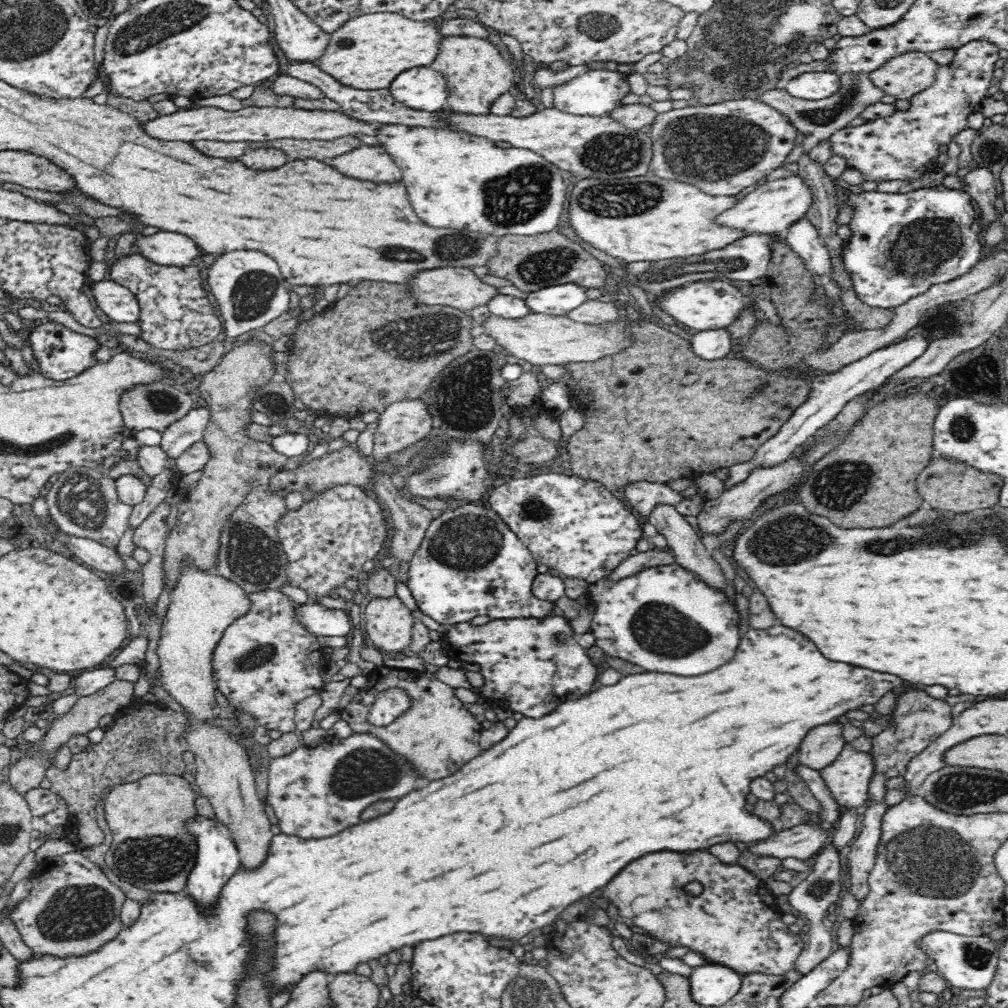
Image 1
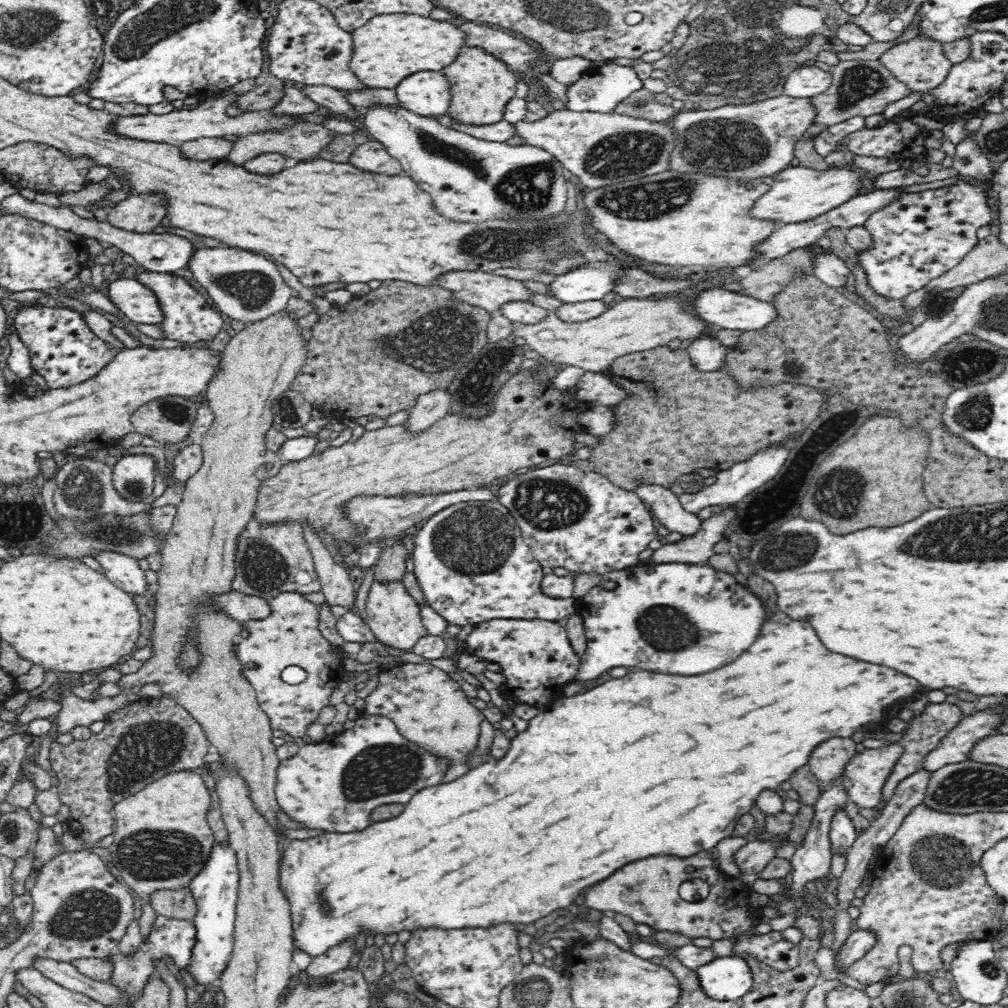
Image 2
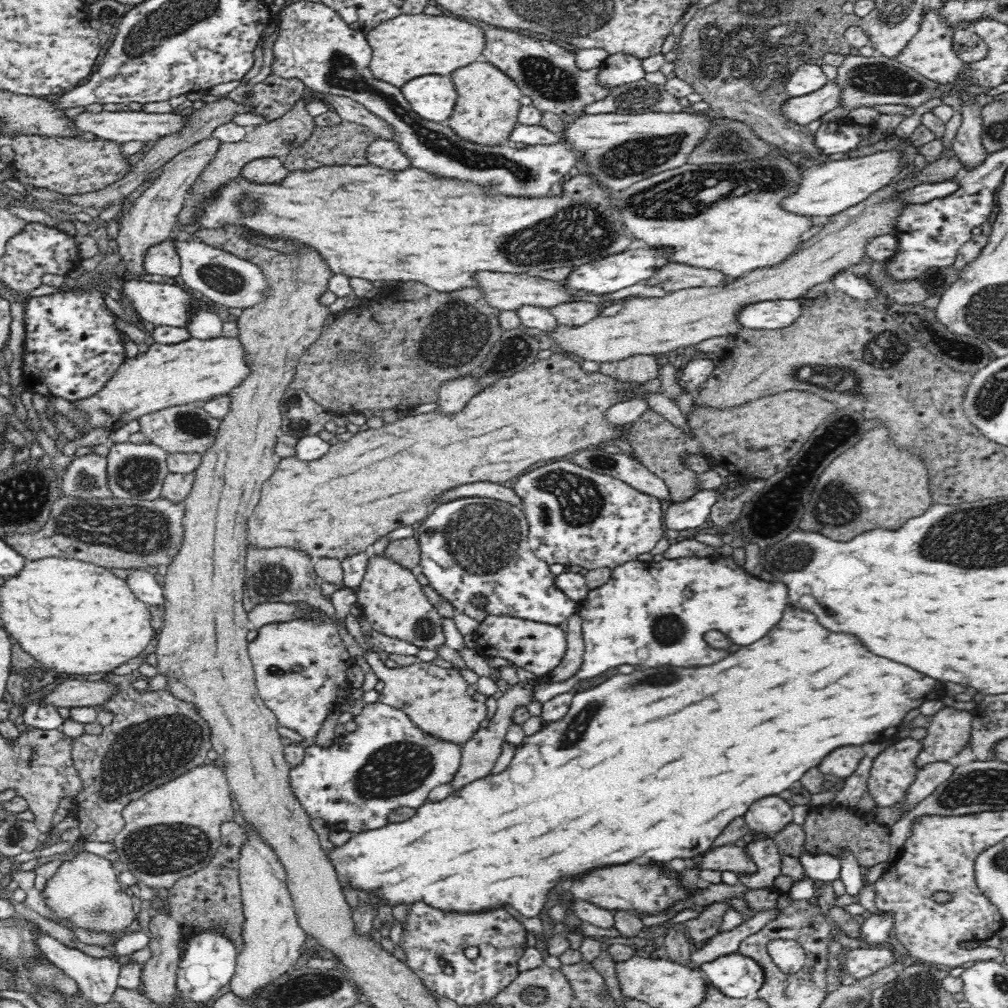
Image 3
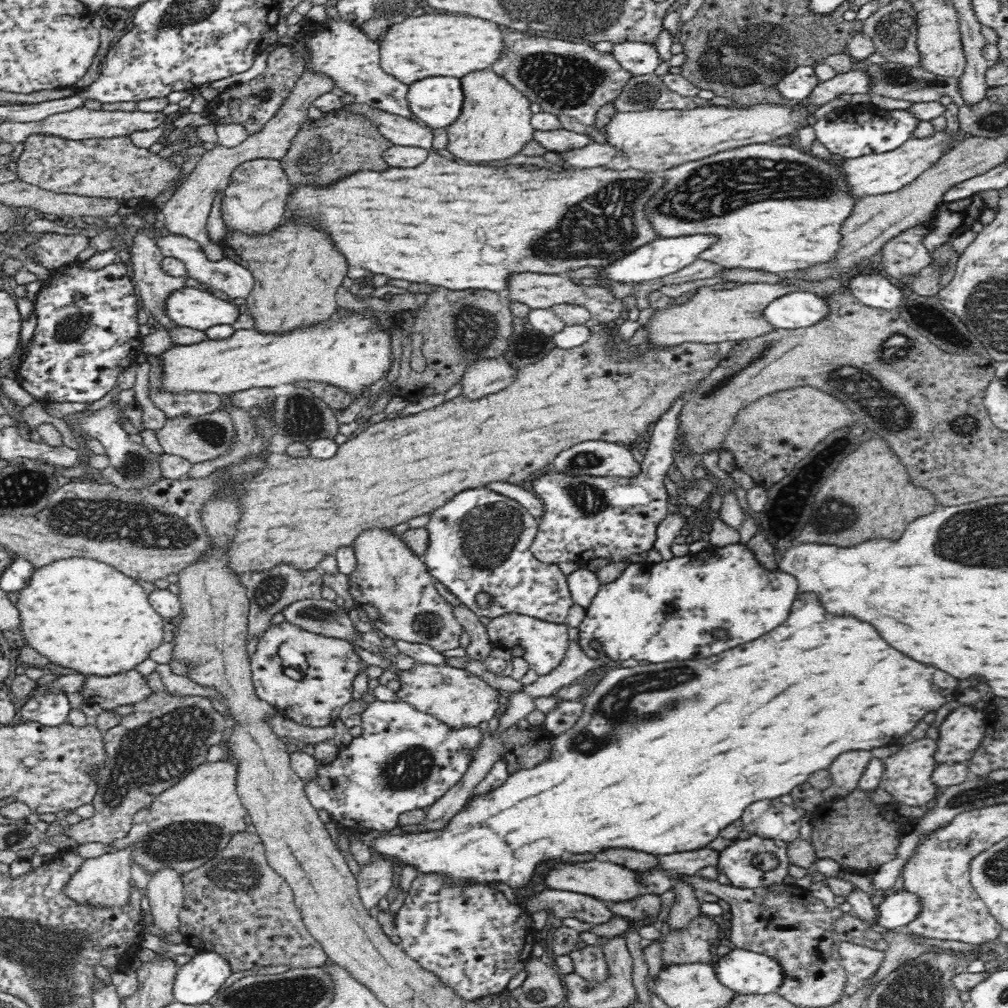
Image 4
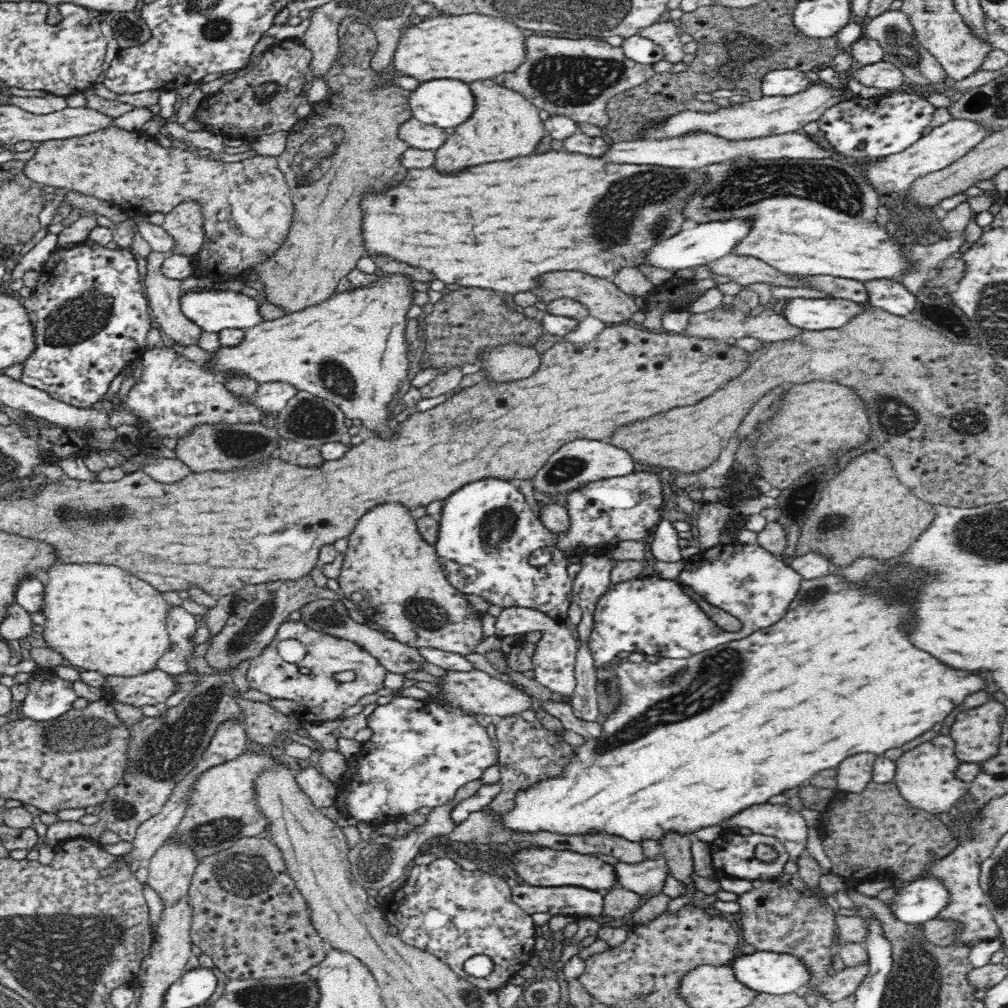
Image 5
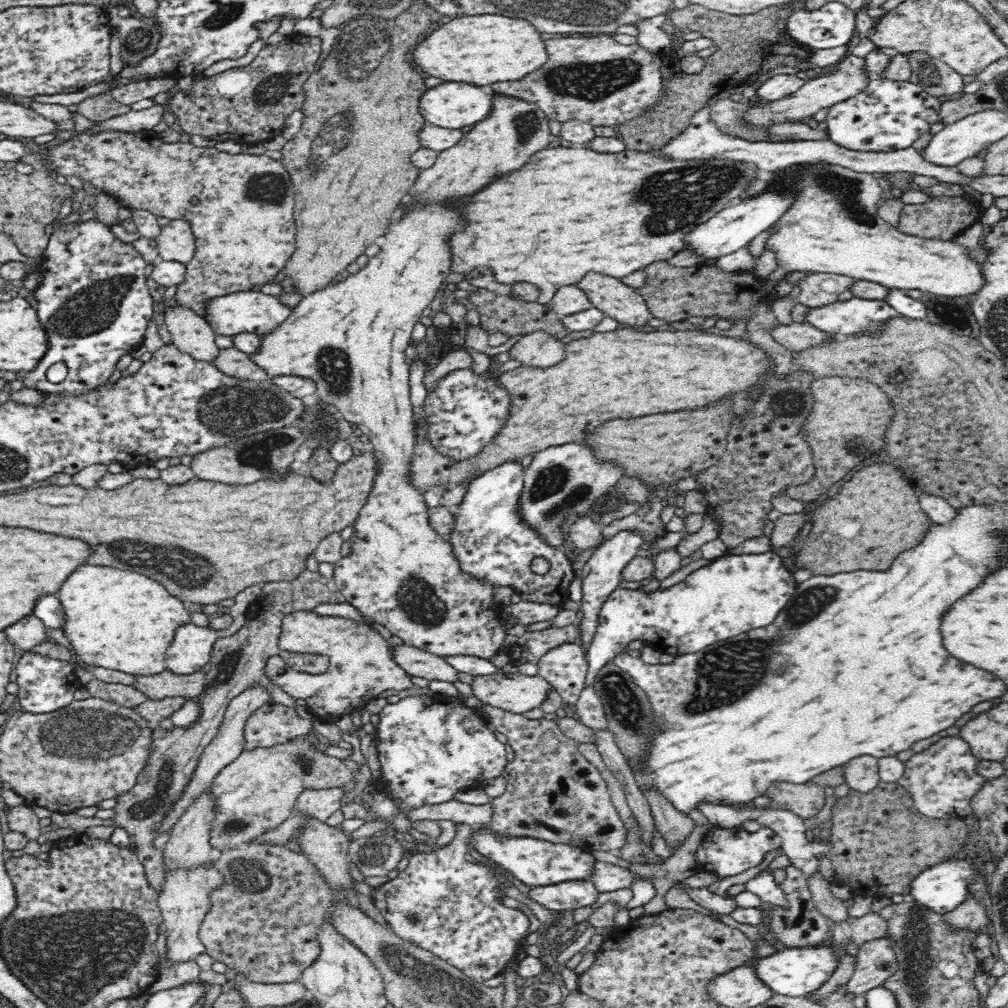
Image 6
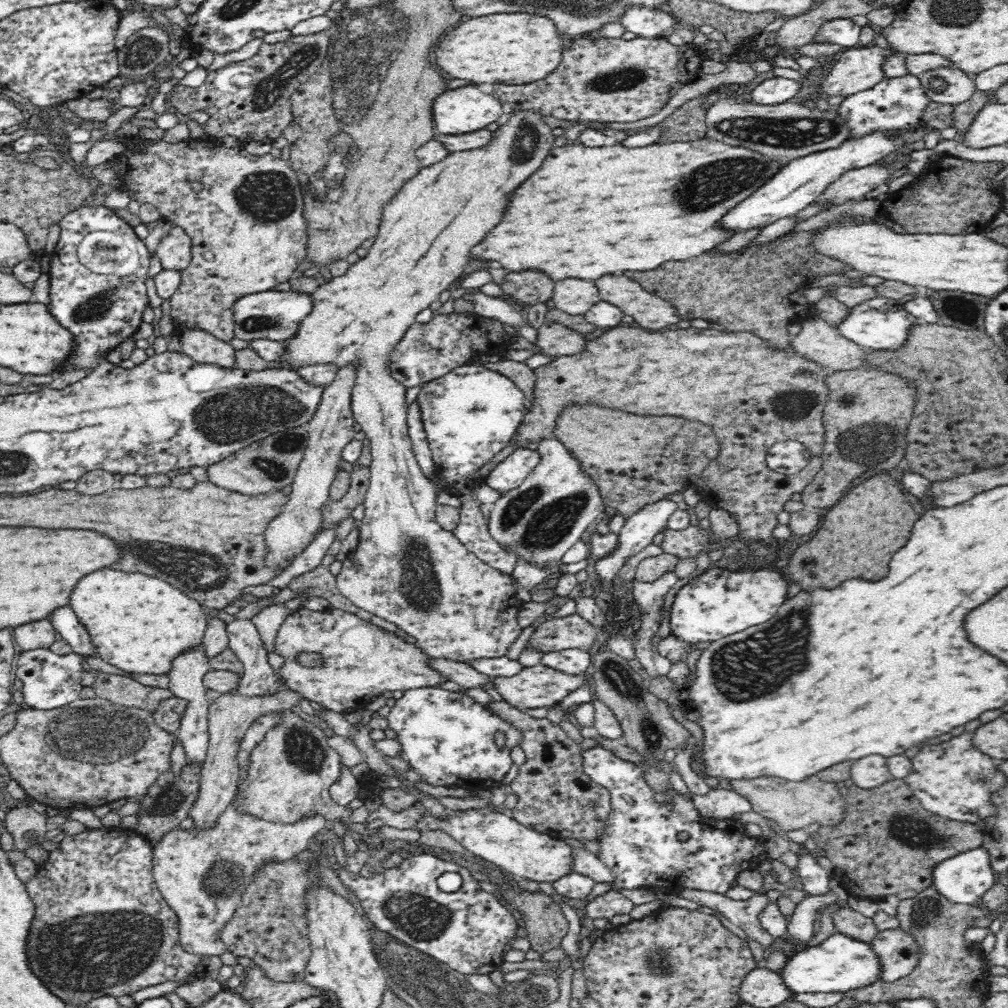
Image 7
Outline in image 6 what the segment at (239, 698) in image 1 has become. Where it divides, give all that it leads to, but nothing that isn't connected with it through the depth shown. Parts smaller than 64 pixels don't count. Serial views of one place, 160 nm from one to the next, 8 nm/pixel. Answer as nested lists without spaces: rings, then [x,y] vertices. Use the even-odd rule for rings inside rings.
[[[300,610],[288,614],[281,622],[278,644],[282,650],[328,654],[330,668],[326,674],[304,676],[302,672],[290,670],[277,654],[266,664],[270,679],[294,698],[302,698],[309,709],[319,718],[334,720],[355,709],[363,708],[386,690],[410,690],[414,678],[404,667],[394,661],[394,650],[390,641],[374,630],[372,625],[362,624],[342,616],[320,616],[316,612]]]

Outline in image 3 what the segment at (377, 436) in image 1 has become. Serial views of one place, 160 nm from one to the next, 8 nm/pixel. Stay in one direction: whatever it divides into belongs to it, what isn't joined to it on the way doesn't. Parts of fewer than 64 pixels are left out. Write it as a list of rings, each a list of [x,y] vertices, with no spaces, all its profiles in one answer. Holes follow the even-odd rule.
[[[468,374],[444,382],[441,386],[437,409],[449,414],[462,411],[471,399],[481,392],[480,381],[479,376]]]

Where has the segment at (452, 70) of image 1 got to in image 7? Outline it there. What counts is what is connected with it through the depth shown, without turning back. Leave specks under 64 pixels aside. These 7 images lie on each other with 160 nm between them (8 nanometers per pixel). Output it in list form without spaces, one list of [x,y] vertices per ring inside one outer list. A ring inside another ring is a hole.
[[[515,110],[510,113],[505,124],[502,124],[495,132],[495,138],[492,142],[488,142],[482,148],[476,150],[466,150],[464,152],[454,152],[446,156],[444,160],[437,162],[429,167],[422,167],[414,178],[394,195],[394,198],[389,198],[388,202],[383,204],[381,210],[382,222],[379,222],[378,234],[375,234],[375,239],[372,247],[369,249],[365,257],[359,259],[356,263],[350,265],[350,268],[343,274],[337,277],[332,277],[328,282],[319,284],[318,288],[313,292],[314,310],[310,316],[306,316],[302,320],[300,326],[301,330],[294,339],[286,341],[288,354],[286,361],[293,368],[300,368],[308,366],[308,364],[337,364],[339,368],[344,368],[346,364],[357,364],[358,377],[356,384],[354,384],[352,394],[352,409],[354,420],[361,425],[361,430],[365,432],[365,436],[370,440],[371,444],[371,460],[368,461],[370,478],[368,488],[365,493],[364,517],[359,526],[359,543],[354,552],[343,557],[343,567],[341,572],[336,576],[337,585],[340,592],[352,601],[358,608],[362,608],[371,614],[376,614],[380,618],[388,620],[398,625],[398,628],[405,631],[408,635],[416,638],[416,645],[422,647],[428,655],[435,659],[444,659],[458,662],[469,662],[469,660],[480,660],[480,658],[496,658],[508,654],[510,646],[522,636],[522,626],[518,622],[518,614],[520,609],[524,606],[524,602],[520,601],[517,597],[516,586],[514,586],[514,578],[512,573],[498,570],[496,567],[490,566],[488,563],[482,562],[472,551],[466,548],[466,545],[460,542],[460,539],[454,535],[453,531],[443,530],[440,523],[436,520],[437,495],[440,492],[435,482],[428,479],[422,471],[422,468],[417,462],[417,458],[413,453],[410,437],[407,433],[407,404],[406,392],[401,383],[395,382],[390,373],[388,373],[388,356],[392,352],[392,348],[402,340],[402,335],[408,330],[410,323],[415,320],[418,311],[424,310],[424,307],[429,307],[432,302],[438,300],[441,292],[444,292],[458,278],[465,276],[469,270],[464,270],[464,266],[470,262],[472,250],[488,236],[488,232],[492,232],[492,228],[496,224],[500,224],[504,220],[504,214],[512,202],[512,192],[516,192],[520,188],[520,184],[524,184],[544,162],[544,158],[548,156],[548,152],[552,150],[552,142],[554,142],[553,130],[544,122],[542,115],[537,112],[530,112],[529,110]]]

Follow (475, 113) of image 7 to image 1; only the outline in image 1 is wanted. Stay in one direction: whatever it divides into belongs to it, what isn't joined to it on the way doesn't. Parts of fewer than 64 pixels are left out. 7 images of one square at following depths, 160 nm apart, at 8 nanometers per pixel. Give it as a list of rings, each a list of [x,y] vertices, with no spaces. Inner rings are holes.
[[[431,66],[398,74],[389,89],[398,102],[414,110],[438,112],[447,108],[449,92],[446,79]]]

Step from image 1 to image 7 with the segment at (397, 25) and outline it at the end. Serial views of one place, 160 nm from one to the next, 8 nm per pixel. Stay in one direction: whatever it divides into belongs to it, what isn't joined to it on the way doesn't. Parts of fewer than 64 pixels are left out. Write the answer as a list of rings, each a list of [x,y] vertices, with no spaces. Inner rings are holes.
[[[498,13],[498,14],[490,14],[488,16],[482,16],[482,18],[472,18],[472,20],[468,20],[468,22],[464,22],[462,26],[458,26],[458,30],[454,30],[454,34],[446,34],[446,42],[442,42],[440,46],[438,46],[436,52],[438,52],[438,66],[440,66],[440,62],[442,62],[442,70],[449,78],[461,78],[465,79],[468,82],[472,82],[473,84],[484,84],[484,82],[488,82],[488,84],[495,85],[496,83],[507,84],[507,85],[526,85],[536,80],[542,80],[542,78],[546,78],[546,76],[550,76],[554,70],[558,68],[560,62],[562,62],[562,54],[564,54],[564,50],[566,49],[566,42],[564,42],[564,36],[562,36],[562,32],[558,30],[556,27],[556,23],[554,23],[554,19],[550,19],[550,17],[546,15],[532,14],[532,13]]]

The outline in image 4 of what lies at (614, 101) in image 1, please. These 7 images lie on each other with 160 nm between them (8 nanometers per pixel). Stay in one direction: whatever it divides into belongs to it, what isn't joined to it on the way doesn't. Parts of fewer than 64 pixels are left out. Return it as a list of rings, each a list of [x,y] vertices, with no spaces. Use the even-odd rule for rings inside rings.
[[[626,41],[613,44],[612,51],[614,58],[632,71],[634,76],[655,72],[662,62],[656,43]]]

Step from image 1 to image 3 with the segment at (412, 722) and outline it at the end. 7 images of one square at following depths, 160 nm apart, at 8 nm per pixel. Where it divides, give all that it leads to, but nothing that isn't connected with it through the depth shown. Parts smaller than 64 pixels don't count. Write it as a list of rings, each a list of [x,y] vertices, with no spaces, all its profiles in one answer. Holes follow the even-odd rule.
[[[374,648],[363,652],[363,656],[371,666],[371,671],[385,684],[379,692],[378,700],[404,709],[412,721],[426,733],[464,744],[480,729],[480,722],[486,720],[486,698],[473,693],[472,685],[464,680],[464,676],[454,666],[442,668],[431,662],[418,660],[409,666],[388,668]]]

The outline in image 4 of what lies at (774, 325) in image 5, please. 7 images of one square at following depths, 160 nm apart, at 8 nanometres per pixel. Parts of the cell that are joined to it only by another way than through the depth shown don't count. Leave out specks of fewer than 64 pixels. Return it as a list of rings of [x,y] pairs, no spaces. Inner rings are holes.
[[[742,283],[732,289],[714,290],[702,287],[682,304],[674,304],[670,298],[659,289],[650,291],[649,304],[654,310],[646,323],[651,335],[648,342],[662,346],[676,346],[684,342],[716,344],[725,341],[746,341],[778,330],[764,317],[766,307],[779,296],[784,296],[793,290],[793,286],[766,283]]]

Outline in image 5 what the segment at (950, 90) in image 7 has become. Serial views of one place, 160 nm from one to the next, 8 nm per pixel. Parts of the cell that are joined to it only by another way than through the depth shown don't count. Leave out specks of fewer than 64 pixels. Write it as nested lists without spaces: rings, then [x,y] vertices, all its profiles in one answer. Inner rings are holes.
[[[899,9],[886,10],[869,19],[869,22],[864,25],[864,36],[876,39],[882,45],[888,60],[896,67],[900,67],[904,73],[905,86],[909,89],[915,85],[918,88],[920,86],[938,86],[938,84],[944,84],[952,79],[942,67],[942,63],[916,40],[914,29],[907,21],[907,16],[903,16]]]

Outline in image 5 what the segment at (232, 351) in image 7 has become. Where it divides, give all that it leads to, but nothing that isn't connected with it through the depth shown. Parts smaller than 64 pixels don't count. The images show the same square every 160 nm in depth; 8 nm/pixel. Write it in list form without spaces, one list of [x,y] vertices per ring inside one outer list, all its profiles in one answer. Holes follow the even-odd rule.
[[[152,250],[146,258],[146,278],[144,278],[144,284],[147,286],[146,290],[148,293],[146,297],[148,297],[148,304],[152,309],[156,322],[159,324],[159,329],[164,334],[166,342],[173,342],[180,347],[199,347],[205,331],[182,311],[182,303],[180,303],[182,280],[170,280],[162,276],[161,264],[167,256],[167,254]]]

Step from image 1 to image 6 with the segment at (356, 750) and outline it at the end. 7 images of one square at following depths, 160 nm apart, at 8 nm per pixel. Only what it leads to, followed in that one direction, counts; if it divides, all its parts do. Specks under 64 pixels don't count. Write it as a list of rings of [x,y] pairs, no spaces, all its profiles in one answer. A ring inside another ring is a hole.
[[[420,693],[388,703],[379,713],[376,735],[378,760],[382,778],[386,780],[386,790],[393,792],[394,798],[409,807],[448,803],[457,790],[483,788],[488,780],[502,776],[508,764],[506,746],[488,726],[482,710],[470,708],[454,696]]]

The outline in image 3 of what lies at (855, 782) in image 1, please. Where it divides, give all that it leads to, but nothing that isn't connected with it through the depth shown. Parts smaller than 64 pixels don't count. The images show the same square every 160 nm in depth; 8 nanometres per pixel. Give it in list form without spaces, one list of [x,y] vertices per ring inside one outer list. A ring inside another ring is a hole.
[[[892,734],[888,740],[891,743],[890,746],[880,752],[880,754],[873,759],[872,770],[870,770],[870,780],[868,780],[868,792],[878,806],[889,807],[894,806],[894,804],[900,804],[900,802],[904,802],[904,800],[906,800],[908,790],[910,790],[910,786],[914,784],[916,774],[920,770],[920,768],[918,768],[916,758],[918,753],[922,752],[924,743],[922,743],[922,740],[915,740],[914,738],[909,737],[905,739],[895,739],[892,737]]]

